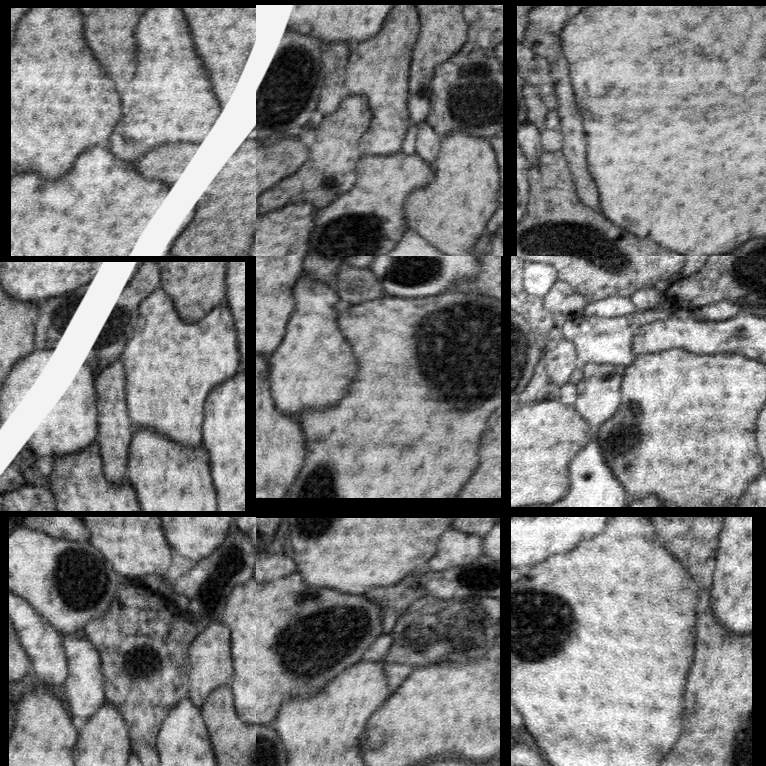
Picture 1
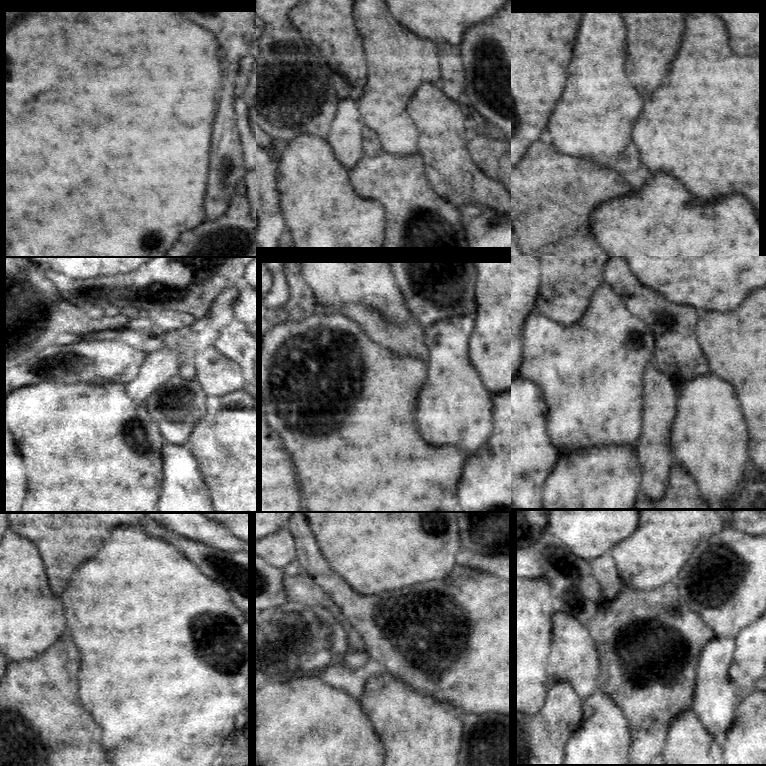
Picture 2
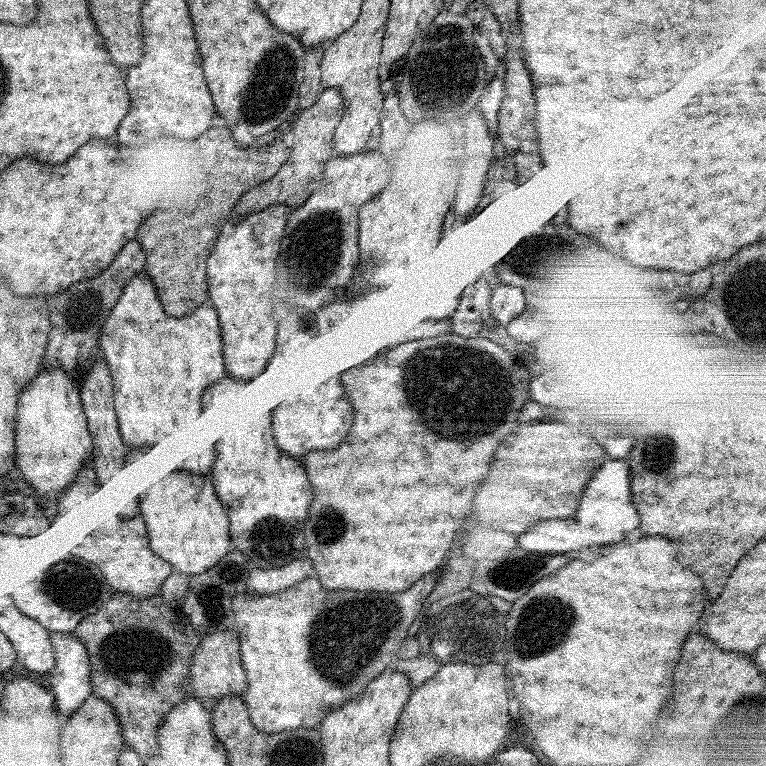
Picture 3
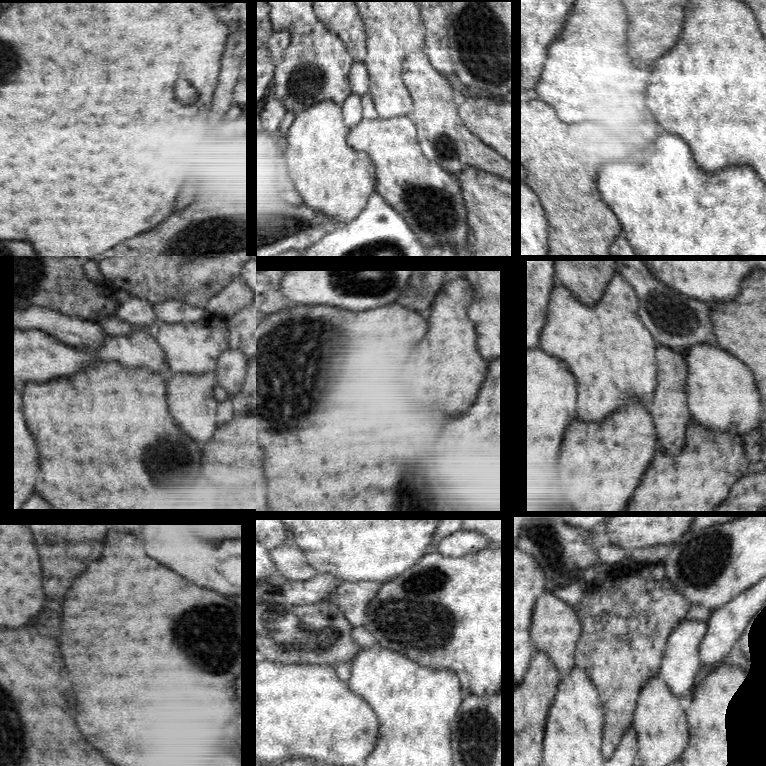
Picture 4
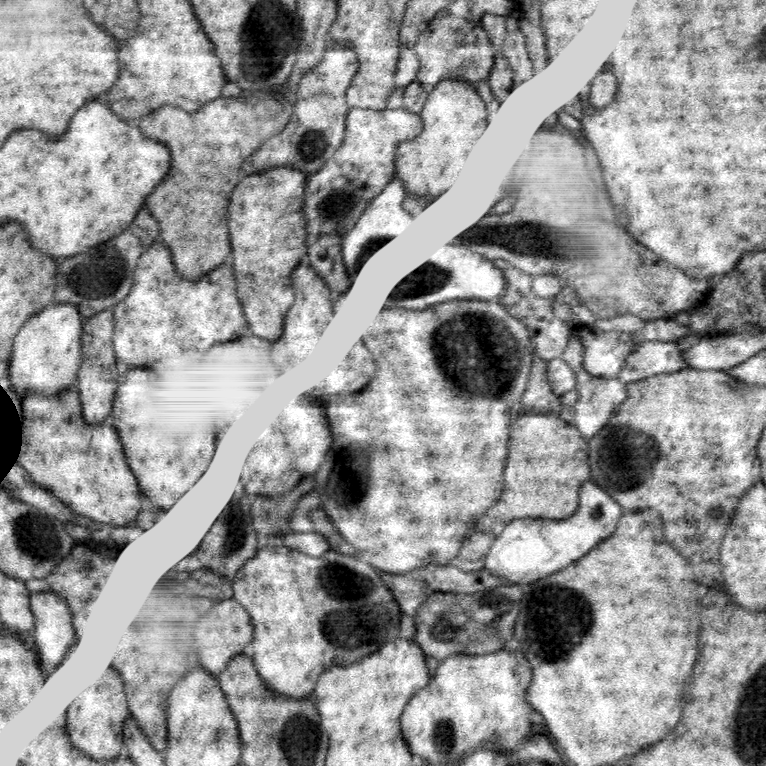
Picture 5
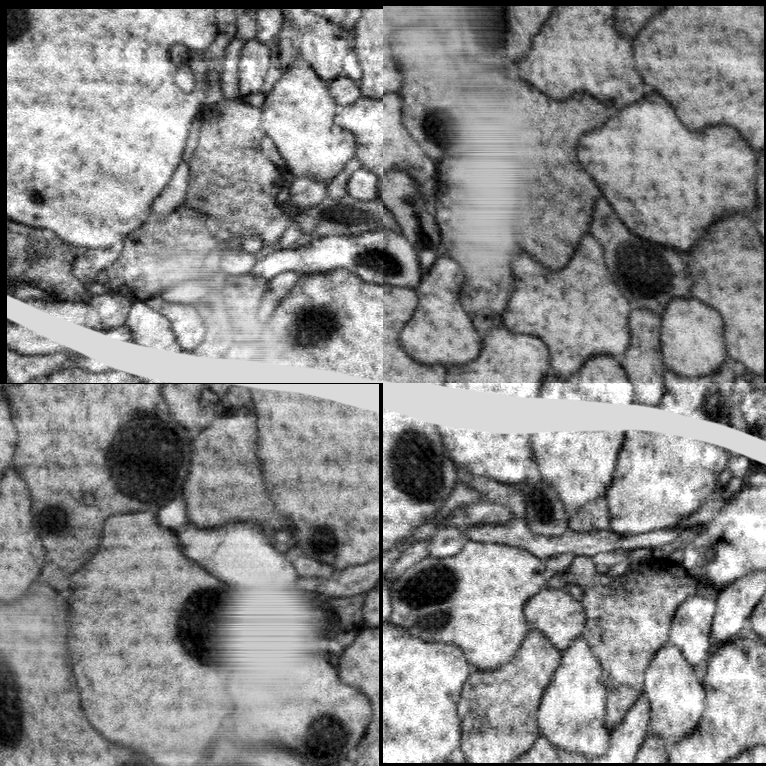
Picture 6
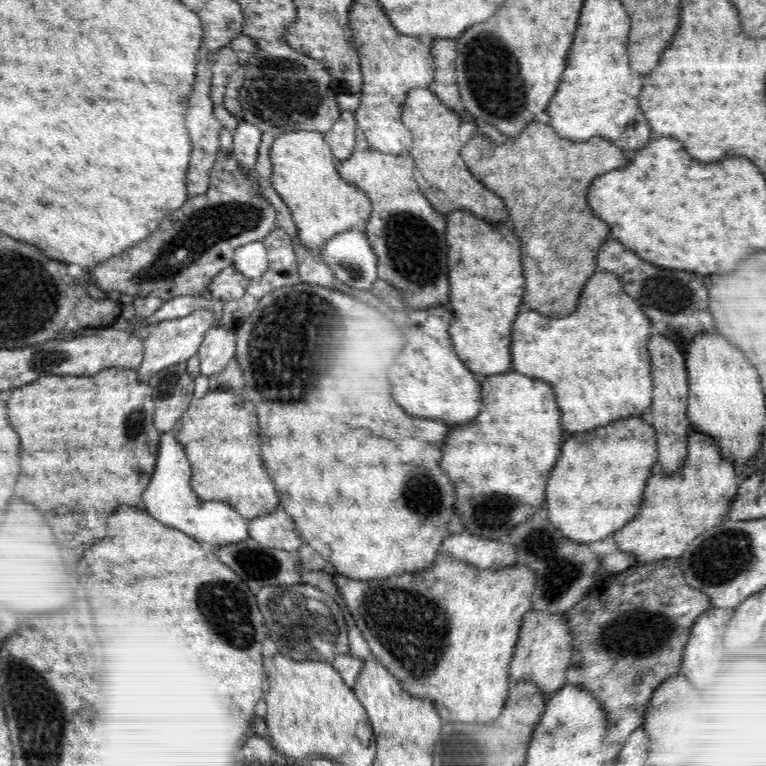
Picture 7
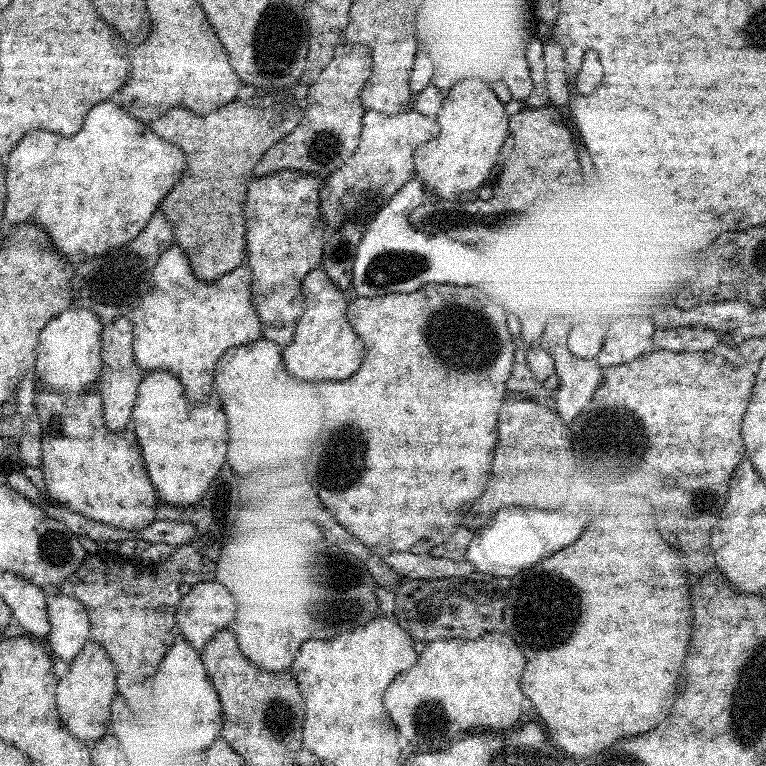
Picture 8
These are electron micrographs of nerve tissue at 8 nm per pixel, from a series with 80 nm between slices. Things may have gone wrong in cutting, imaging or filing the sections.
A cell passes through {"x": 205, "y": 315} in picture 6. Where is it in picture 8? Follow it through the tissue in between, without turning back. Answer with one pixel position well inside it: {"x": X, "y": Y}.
{"x": 577, "y": 378}

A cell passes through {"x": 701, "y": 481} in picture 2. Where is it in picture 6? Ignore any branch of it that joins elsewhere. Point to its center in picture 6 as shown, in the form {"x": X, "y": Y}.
{"x": 694, "y": 345}

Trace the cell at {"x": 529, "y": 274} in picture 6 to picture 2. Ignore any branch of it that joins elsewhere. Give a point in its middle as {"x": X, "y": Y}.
{"x": 591, "y": 371}

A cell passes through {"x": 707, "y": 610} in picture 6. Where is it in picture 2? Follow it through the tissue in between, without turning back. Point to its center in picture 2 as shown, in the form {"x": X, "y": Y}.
{"x": 714, "y": 702}

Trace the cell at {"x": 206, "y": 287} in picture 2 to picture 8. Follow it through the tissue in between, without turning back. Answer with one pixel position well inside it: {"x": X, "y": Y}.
{"x": 542, "y": 181}

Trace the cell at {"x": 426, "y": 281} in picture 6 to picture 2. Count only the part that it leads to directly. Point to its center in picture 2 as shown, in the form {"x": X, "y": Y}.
{"x": 454, "y": 407}

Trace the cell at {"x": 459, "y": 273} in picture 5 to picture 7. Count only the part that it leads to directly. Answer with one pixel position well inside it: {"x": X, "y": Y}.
{"x": 350, "y": 258}

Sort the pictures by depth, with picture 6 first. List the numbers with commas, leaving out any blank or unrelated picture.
6, 8, 5, 4, 1, 7, 3, 2

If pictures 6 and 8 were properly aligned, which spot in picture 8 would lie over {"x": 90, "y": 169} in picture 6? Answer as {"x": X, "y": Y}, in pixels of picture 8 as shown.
{"x": 683, "y": 170}

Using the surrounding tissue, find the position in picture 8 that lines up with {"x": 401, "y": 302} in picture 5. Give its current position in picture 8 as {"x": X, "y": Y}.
{"x": 388, "y": 291}

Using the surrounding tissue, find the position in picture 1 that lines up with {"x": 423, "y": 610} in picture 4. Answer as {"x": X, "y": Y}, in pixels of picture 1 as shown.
{"x": 311, "y": 626}

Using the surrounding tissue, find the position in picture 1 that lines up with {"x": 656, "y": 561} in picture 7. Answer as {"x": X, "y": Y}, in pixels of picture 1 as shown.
{"x": 136, "y": 590}

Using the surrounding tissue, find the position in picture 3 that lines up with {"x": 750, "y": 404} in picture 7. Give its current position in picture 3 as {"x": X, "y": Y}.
{"x": 30, "y": 428}

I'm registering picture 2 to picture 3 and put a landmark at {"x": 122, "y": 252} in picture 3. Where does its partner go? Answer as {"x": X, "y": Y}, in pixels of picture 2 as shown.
{"x": 625, "y": 259}

